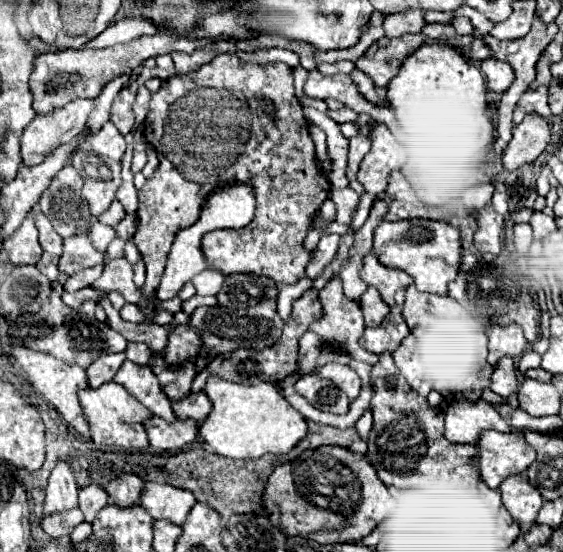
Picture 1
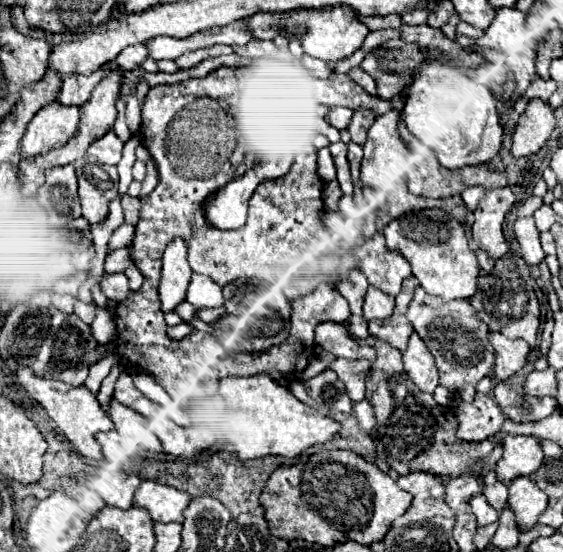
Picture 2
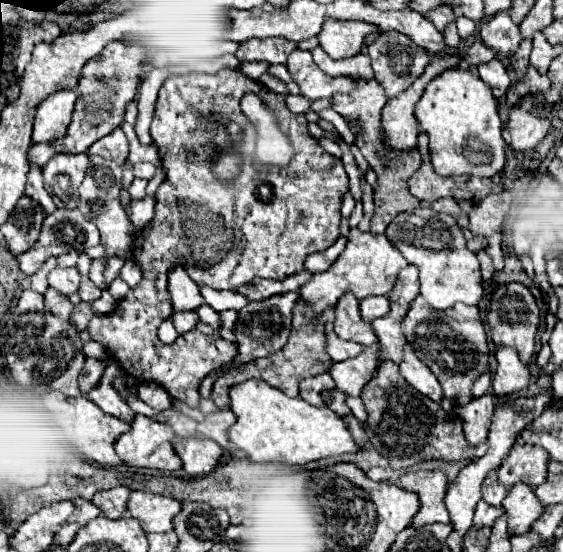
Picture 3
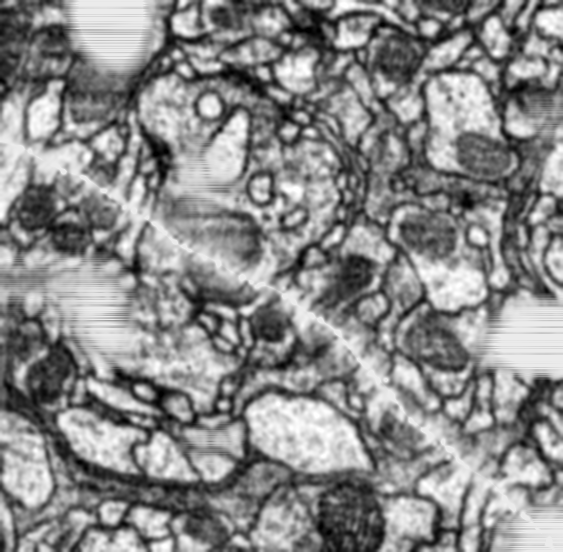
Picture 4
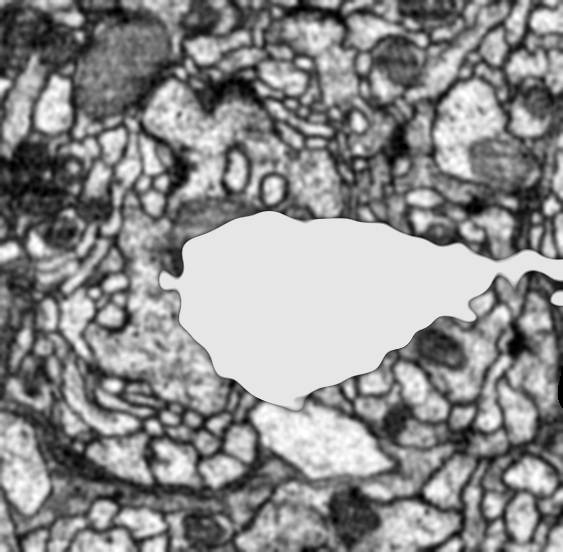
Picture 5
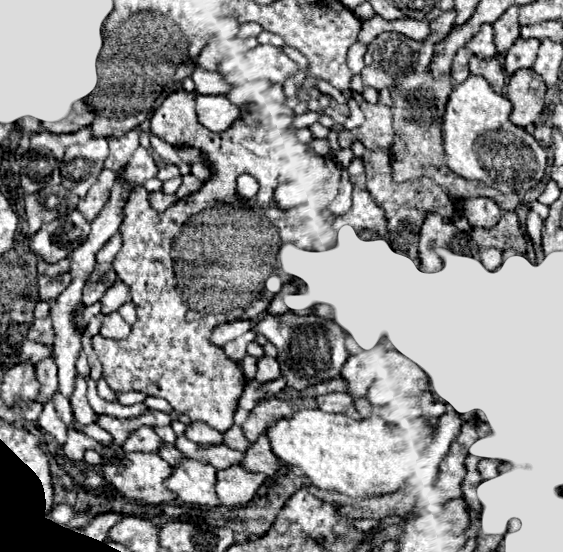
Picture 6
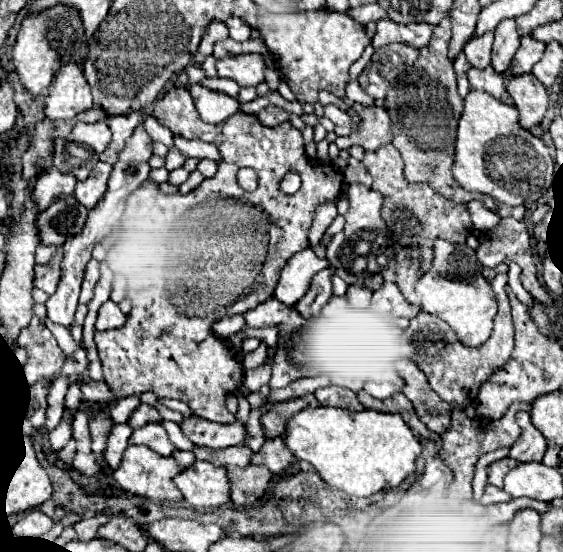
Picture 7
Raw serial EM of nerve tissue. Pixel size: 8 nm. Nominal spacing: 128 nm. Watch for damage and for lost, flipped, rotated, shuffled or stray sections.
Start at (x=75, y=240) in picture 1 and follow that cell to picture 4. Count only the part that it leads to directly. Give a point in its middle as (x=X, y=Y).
(x=34, y=300)

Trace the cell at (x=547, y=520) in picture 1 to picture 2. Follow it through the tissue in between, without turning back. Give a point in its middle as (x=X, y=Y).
(x=553, y=516)

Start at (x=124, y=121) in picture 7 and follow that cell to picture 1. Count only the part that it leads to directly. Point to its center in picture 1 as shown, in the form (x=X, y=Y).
(x=110, y=143)

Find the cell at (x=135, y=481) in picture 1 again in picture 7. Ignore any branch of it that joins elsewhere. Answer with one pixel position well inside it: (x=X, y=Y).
(x=87, y=530)

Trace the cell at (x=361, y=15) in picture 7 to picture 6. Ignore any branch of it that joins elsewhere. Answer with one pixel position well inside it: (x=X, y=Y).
(x=381, y=6)

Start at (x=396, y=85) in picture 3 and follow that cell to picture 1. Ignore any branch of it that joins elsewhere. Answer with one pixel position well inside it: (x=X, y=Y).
(x=383, y=61)

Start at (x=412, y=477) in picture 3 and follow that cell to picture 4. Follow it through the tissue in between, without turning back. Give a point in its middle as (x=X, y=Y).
(x=447, y=486)

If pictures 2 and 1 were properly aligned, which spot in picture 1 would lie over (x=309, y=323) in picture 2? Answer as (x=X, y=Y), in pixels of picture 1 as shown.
(x=305, y=327)

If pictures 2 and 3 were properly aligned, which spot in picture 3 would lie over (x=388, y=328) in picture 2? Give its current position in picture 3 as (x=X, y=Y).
(x=384, y=332)

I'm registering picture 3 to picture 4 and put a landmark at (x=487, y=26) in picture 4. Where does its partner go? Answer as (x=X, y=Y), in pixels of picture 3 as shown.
(x=491, y=29)

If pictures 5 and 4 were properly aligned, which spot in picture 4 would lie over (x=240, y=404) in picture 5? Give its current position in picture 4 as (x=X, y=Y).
(x=244, y=407)

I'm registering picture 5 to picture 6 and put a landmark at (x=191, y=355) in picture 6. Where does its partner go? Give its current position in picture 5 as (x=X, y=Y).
(x=188, y=347)

